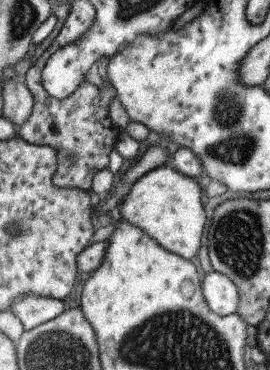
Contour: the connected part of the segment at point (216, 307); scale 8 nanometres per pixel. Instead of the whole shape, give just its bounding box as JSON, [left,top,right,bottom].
[201,270,239,316]

